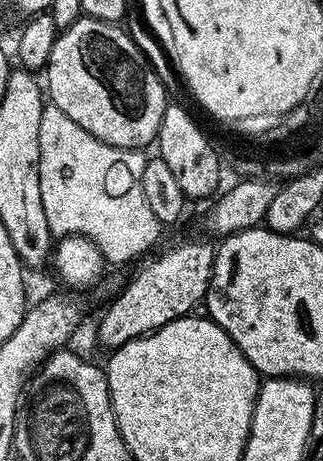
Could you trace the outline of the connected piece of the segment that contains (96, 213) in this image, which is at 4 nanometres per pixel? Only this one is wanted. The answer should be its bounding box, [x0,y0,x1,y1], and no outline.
[40,106,159,265]

